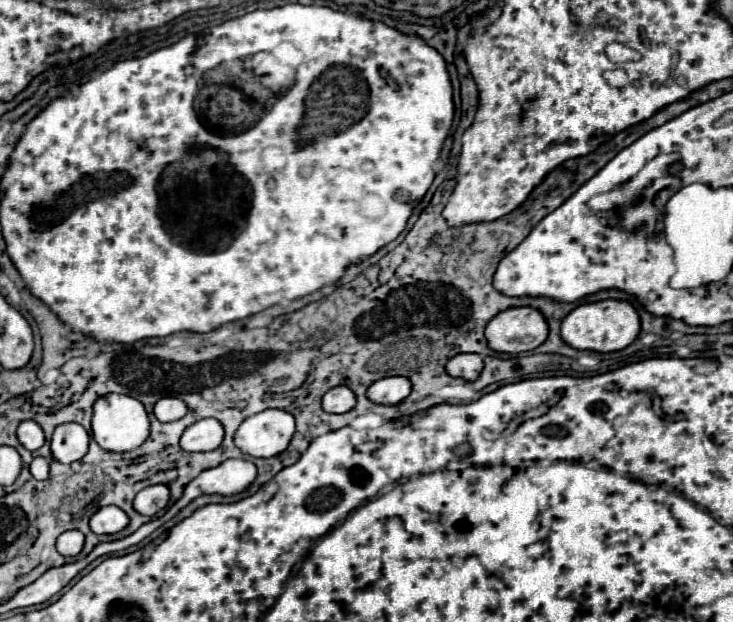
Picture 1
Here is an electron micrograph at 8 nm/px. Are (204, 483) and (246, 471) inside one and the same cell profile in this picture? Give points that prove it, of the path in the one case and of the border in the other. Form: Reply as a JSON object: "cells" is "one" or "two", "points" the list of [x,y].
{"cells":"one","points":[[225,474]]}

